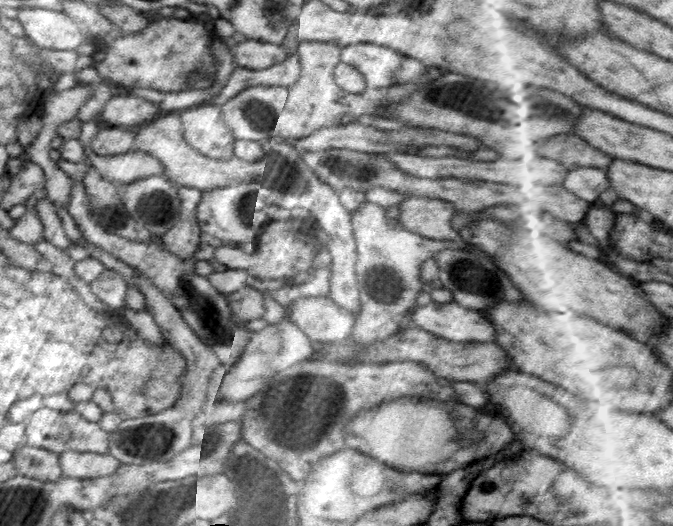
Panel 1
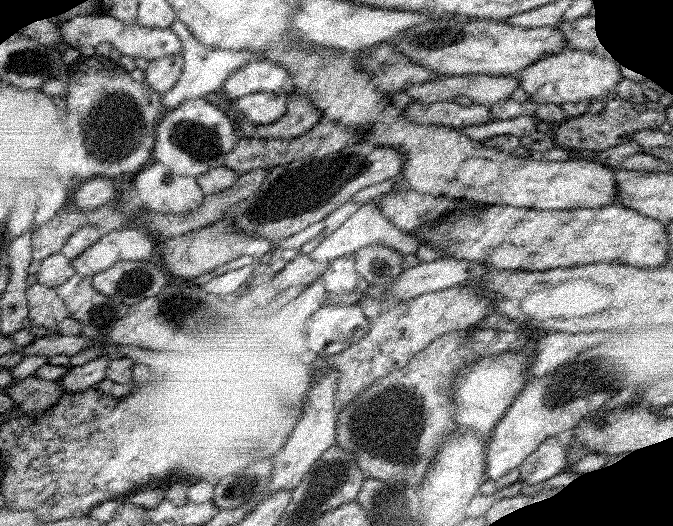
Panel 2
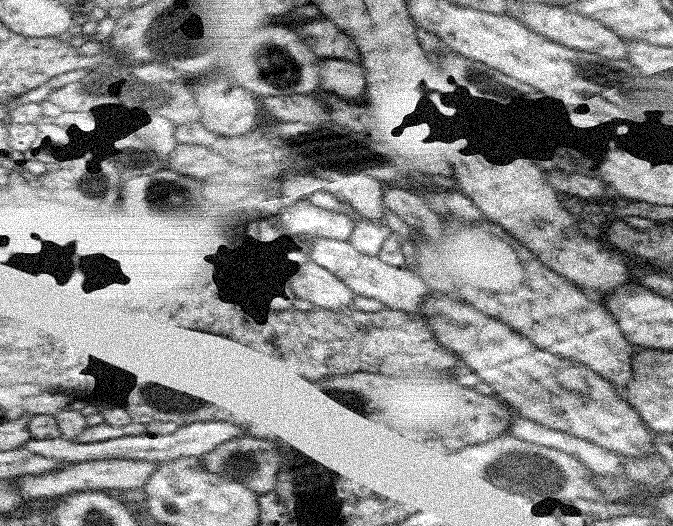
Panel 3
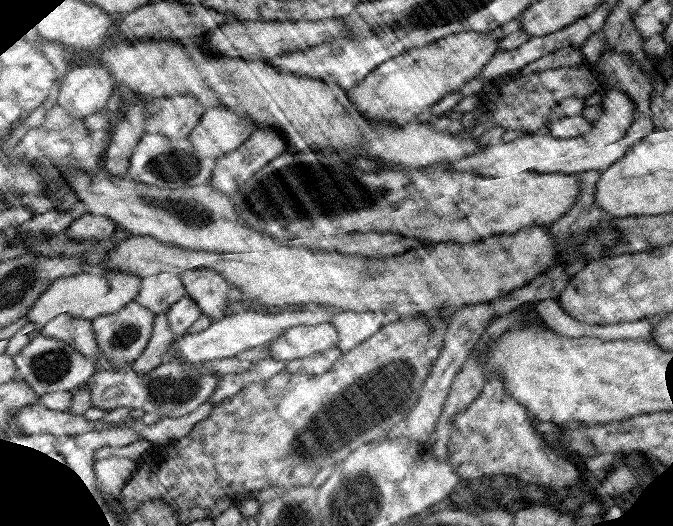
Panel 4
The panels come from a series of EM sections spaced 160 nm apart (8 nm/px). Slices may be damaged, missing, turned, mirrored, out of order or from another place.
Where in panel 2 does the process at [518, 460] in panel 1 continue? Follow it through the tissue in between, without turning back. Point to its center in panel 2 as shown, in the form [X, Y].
[552, 404]

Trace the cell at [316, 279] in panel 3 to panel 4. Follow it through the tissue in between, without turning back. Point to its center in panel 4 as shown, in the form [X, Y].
[299, 342]

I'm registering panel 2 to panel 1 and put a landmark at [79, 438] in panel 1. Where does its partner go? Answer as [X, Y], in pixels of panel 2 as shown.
[175, 515]

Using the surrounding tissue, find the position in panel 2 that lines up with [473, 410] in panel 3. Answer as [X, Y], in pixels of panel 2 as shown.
[503, 354]

